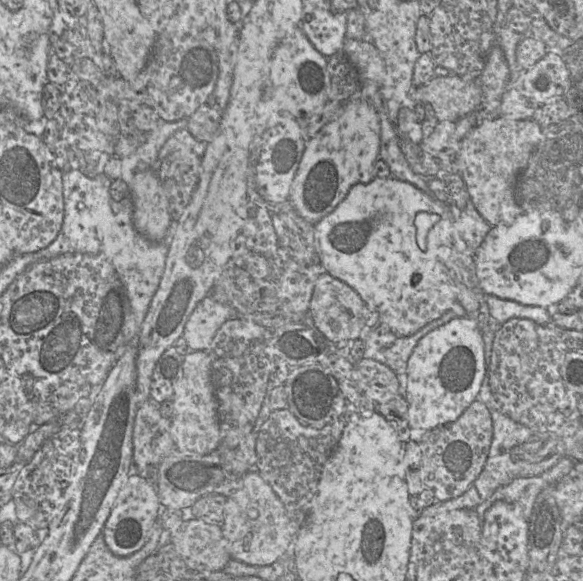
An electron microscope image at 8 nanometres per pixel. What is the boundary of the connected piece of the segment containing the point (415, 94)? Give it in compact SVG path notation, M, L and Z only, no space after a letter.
M455 74L435 76L427 84L412 89L410 97L417 104L429 103L439 122L457 120L482 103L479 82Z

